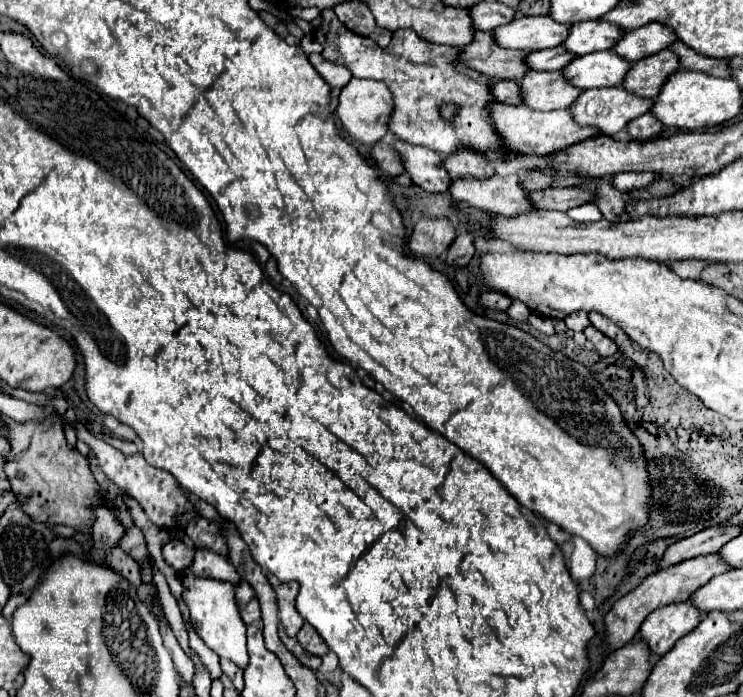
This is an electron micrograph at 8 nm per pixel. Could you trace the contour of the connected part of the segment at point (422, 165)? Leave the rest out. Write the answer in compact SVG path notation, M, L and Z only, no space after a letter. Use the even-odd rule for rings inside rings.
M396 140L396 152L400 154L402 166L414 184L420 184L426 192L446 192L450 176L444 172L442 156L424 146L414 146Z

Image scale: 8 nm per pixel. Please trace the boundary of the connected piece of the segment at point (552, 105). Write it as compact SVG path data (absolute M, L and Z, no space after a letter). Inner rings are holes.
M528 70L520 80L522 104L534 110L558 110L568 108L572 100L582 92L570 86L560 72L536 72Z

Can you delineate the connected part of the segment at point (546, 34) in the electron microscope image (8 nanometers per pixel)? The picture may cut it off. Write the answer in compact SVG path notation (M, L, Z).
M524 16L494 28L494 40L500 48L532 52L558 46L568 36L568 28L568 24L556 24L550 16Z

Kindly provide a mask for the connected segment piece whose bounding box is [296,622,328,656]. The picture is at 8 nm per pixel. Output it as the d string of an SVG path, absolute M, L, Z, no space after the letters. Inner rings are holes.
M304 622L304 626L300 628L300 632L296 634L298 642L302 644L304 650L308 650L310 654L316 654L316 656L324 656L328 652L328 646L324 644L324 640L320 640L320 634L308 624Z

